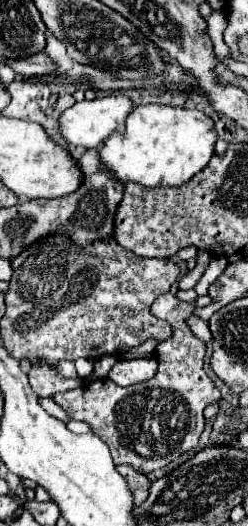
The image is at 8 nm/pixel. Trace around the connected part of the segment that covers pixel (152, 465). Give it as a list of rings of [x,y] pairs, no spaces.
[[[165,293],[153,301],[151,315],[169,321],[175,329],[171,341],[157,345],[159,369],[153,379],[129,387],[119,387],[111,379],[97,379],[53,395],[53,401],[67,409],[71,419],[87,421],[93,427],[93,433],[111,449],[115,465],[129,465],[139,473],[151,473],[197,445],[205,425],[203,411],[213,401],[219,401],[219,391],[203,371],[205,343],[185,323],[193,309],[193,303],[183,303],[173,293]]]

